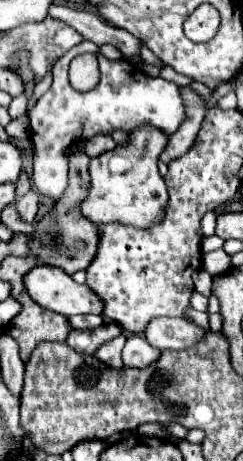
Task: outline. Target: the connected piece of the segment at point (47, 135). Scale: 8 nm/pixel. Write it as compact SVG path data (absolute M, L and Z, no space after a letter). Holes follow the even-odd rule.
M84 40L80 46L74 46L58 59L52 72L53 82L50 90L40 96L40 100L30 112L30 128L34 132L32 142L36 144L32 182L38 192L54 200L58 200L66 190L68 158L64 150L74 142L88 140L96 134L112 134L116 128L130 132L140 124L158 126L170 136L186 118L178 84L146 76L138 66L132 66L126 60L108 60L98 52L98 46L88 40ZM84 52L98 54L100 84L90 92L76 92L70 86L68 71L71 61Z

